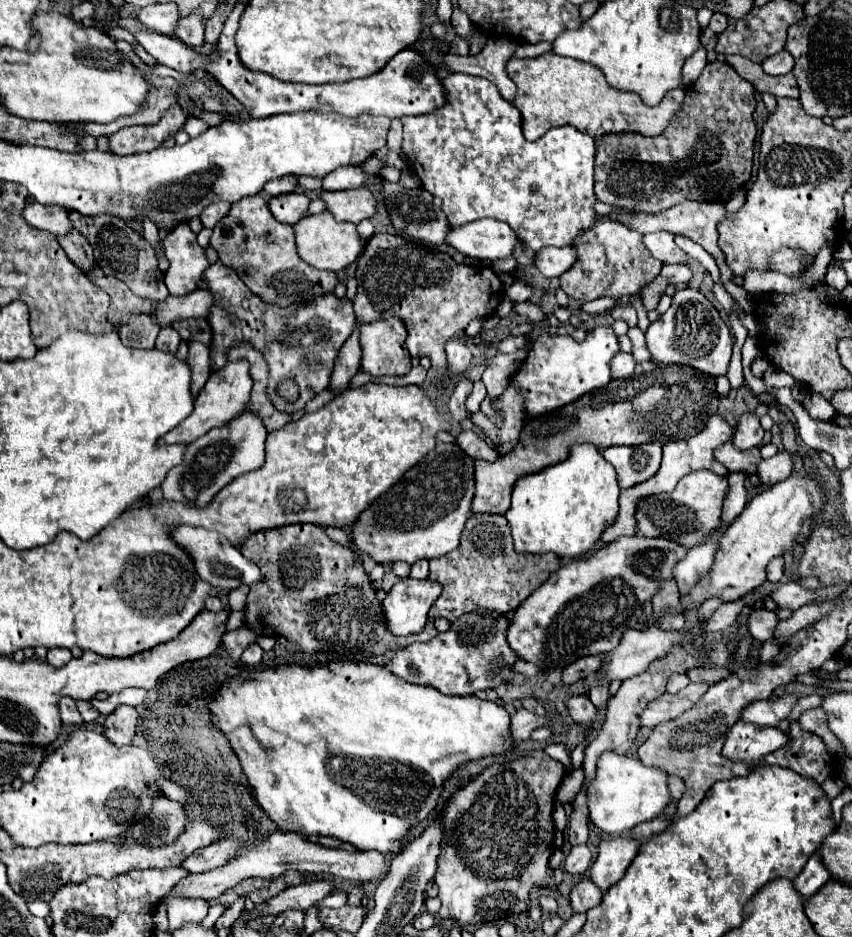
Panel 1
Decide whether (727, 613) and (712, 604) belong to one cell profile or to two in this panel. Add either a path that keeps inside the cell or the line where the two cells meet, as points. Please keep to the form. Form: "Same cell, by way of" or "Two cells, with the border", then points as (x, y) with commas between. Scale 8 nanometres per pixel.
Two cells, with the border (699, 623), (704, 623), (705, 621), (708, 621), (714, 615), (714, 612), (723, 603)

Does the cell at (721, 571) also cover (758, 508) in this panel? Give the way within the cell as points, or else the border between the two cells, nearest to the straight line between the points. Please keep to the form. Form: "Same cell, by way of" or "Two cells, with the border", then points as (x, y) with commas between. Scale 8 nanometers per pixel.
Same cell, by way of (722, 570)

